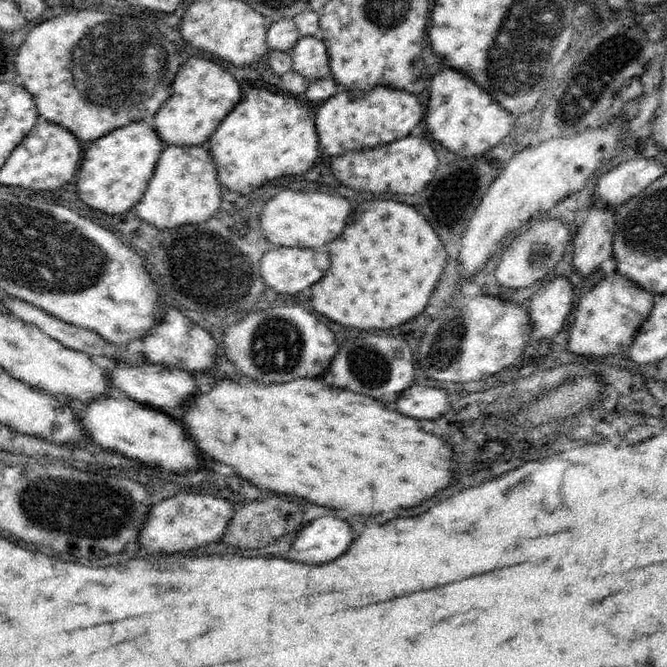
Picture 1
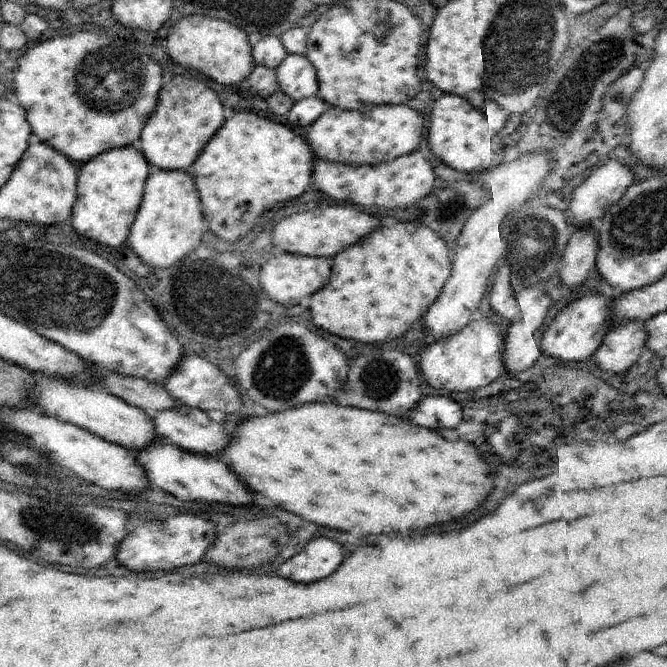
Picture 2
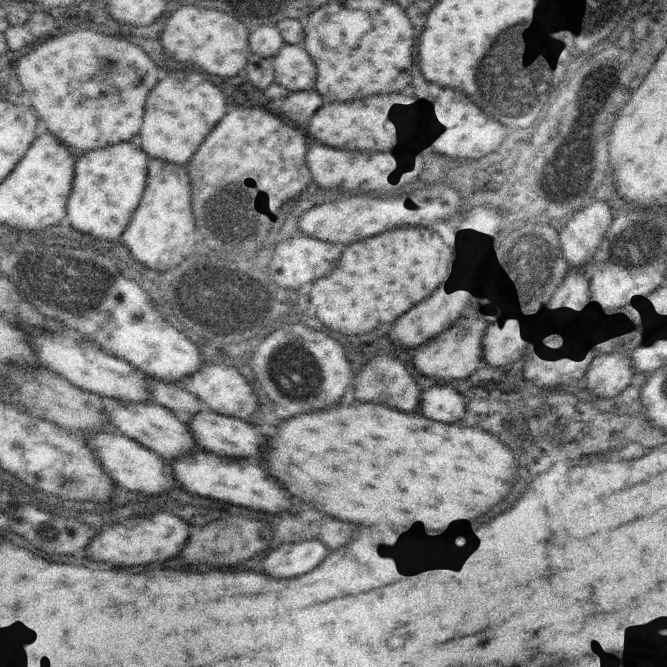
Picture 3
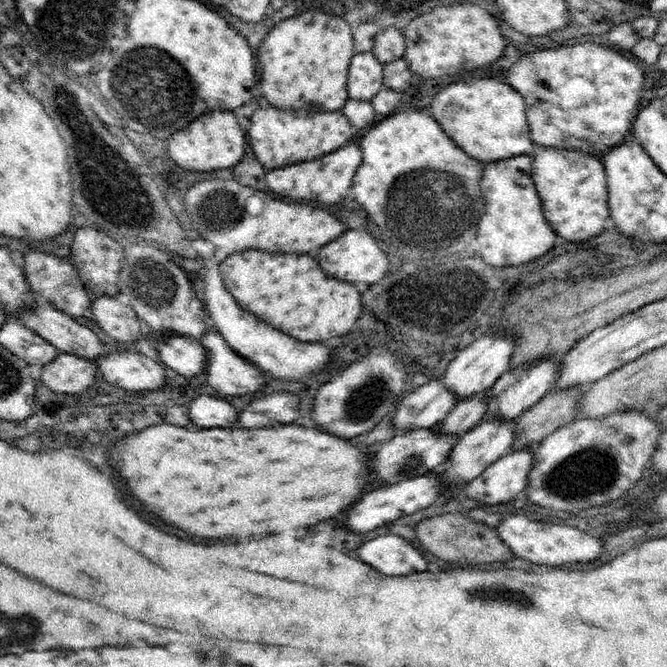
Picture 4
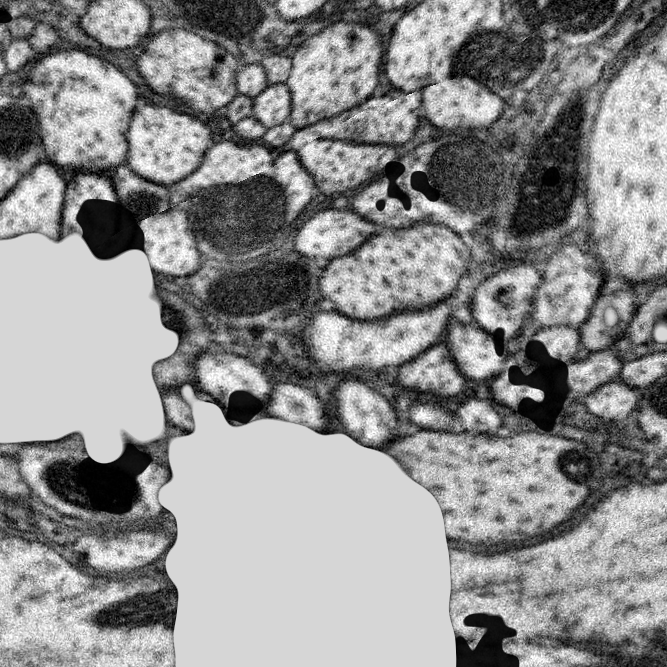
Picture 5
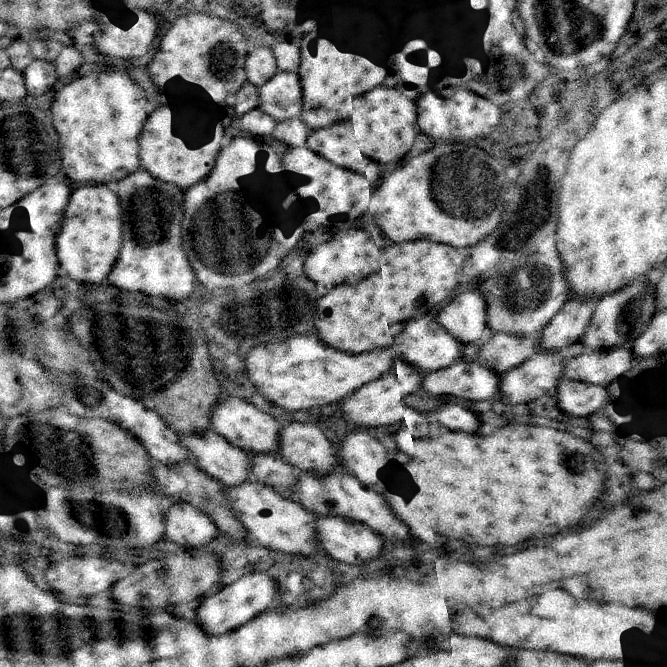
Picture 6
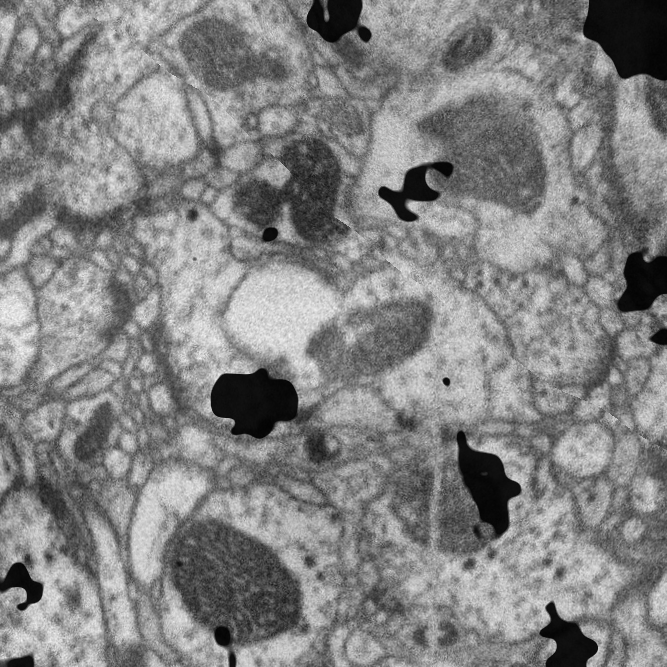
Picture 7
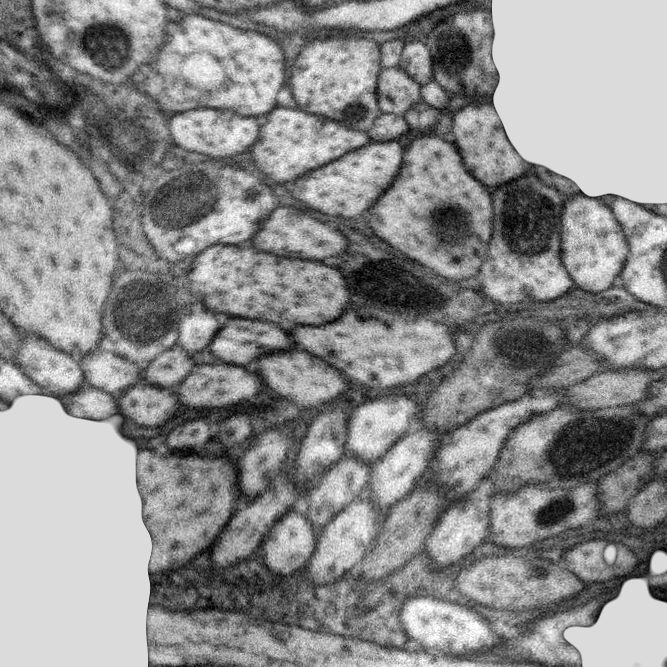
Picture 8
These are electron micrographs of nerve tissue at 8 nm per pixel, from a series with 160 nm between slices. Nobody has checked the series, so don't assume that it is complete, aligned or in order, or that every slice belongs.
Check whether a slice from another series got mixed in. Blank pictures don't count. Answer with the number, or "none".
7

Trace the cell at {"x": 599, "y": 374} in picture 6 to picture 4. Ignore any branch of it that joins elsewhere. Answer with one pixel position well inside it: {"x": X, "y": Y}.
{"x": 31, "y": 348}

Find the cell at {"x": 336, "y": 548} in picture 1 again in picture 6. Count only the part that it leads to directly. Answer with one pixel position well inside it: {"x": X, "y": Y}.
{"x": 233, "y": 606}

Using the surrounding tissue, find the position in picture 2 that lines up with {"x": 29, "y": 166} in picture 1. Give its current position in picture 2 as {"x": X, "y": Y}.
{"x": 28, "y": 187}

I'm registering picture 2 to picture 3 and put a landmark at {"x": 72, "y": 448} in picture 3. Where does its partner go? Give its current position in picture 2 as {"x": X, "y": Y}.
{"x": 74, "y": 461}

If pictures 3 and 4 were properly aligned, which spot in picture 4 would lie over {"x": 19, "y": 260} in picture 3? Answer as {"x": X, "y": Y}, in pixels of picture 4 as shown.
{"x": 655, "y": 247}

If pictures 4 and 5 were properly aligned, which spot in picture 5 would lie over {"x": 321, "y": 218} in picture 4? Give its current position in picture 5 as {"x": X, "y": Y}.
{"x": 351, "y": 196}

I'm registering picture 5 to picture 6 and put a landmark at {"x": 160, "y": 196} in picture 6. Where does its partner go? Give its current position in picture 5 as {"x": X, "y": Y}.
{"x": 148, "y": 195}

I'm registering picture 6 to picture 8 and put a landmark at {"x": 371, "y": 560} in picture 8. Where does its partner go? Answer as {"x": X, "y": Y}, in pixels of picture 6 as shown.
{"x": 279, "y": 559}

